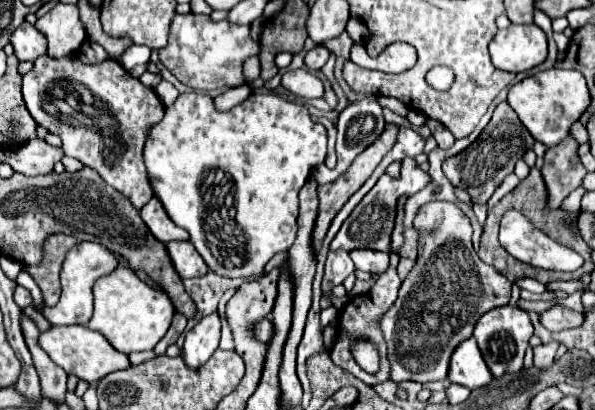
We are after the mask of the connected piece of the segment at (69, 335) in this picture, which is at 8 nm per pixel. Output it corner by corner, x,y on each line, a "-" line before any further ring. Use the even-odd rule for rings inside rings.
51,326
49,330
39,334
39,346
49,354
51,360
55,360
57,366
61,366
67,374
75,374
79,380
85,380
89,384
99,382
103,376
129,368
129,360
125,354
117,352
103,334
87,328
87,326

